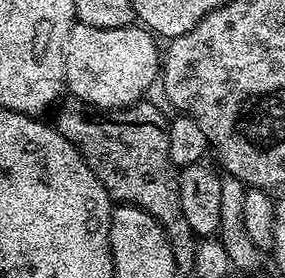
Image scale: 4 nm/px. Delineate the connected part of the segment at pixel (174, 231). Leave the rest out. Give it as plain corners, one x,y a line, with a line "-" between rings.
67,99
58,106
58,109
59,118
54,118
53,121
55,128
59,130
61,136
69,139
69,143
73,143
79,154
87,160
87,166
93,171
95,178
103,184
112,202
144,209
149,215
153,215
153,219
163,228
167,241
175,241
175,245
187,245
189,219
185,219
185,211
181,211
177,173
169,155
167,134
169,121
166,116
163,118
162,111
151,102
151,99
137,101
134,105
125,105
122,109
106,111
100,111
88,105
86,101

